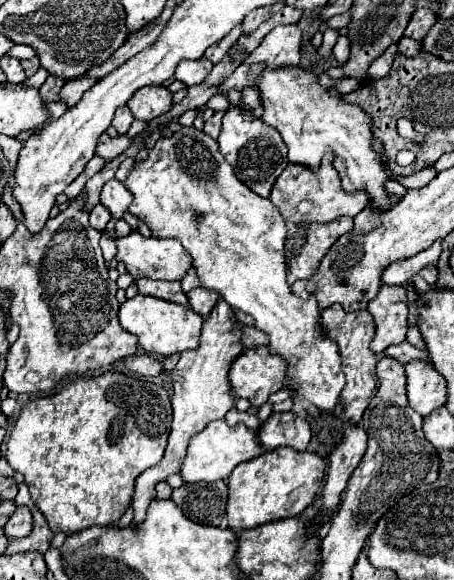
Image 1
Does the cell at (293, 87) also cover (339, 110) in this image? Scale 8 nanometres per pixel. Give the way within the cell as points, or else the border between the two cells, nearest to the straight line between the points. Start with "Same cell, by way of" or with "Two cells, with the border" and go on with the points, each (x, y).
Same cell, by way of (313, 109)

